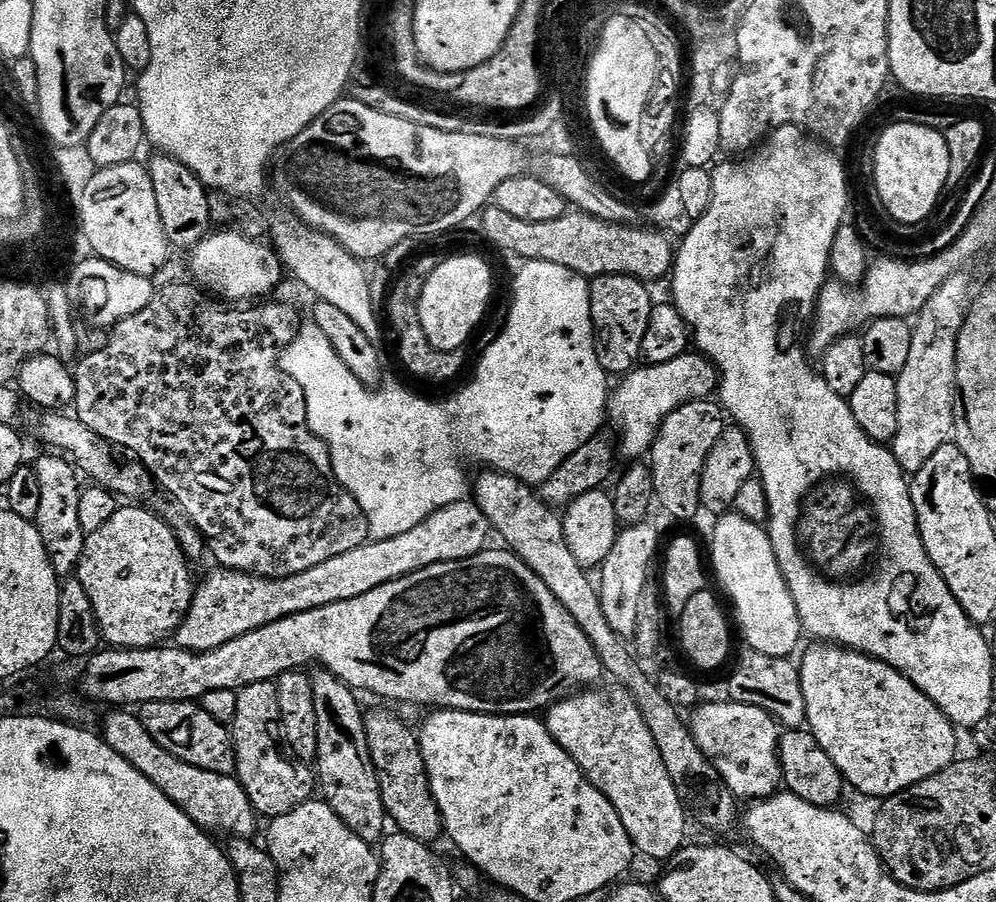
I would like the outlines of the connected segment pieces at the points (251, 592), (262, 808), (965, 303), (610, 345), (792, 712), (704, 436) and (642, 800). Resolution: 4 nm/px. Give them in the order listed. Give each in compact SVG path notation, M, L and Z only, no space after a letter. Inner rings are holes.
M465 498L430 514L414 530L406 530L398 538L369 539L354 550L346 550L346 554L338 554L338 558L330 558L330 562L322 562L322 566L314 566L314 570L302 570L297 576L267 580L264 576L220 568L195 585L188 611L174 633L175 647L191 652L214 650L226 646L226 642L234 642L242 634L270 626L270 622L334 602L353 600L378 586L386 586L386 582L406 578L435 564L476 556L485 551L488 532L490 536L489 522L480 507Z
M258 682L245 688L241 688L236 693L238 698L238 710L234 714L230 731L232 733L232 745L236 747L236 776L242 787L245 788L249 800L256 807L257 813L261 817L275 818L294 810L300 804L308 803L310 793L308 793L308 780L295 768L295 763L287 764L280 757L280 752L276 749L276 740L272 737L272 727L275 729L280 722L280 707L278 706L278 690L275 683Z
M967 275L952 276L936 291L934 298L915 317L910 344L910 359L896 377L898 386L898 430L890 447L900 459L905 473L915 474L934 454L934 450L953 439L952 427L958 424L958 393L956 391L956 341L964 331L968 309L972 307L974 288L968 285Z
M597 276L591 285L592 324L596 327L600 364L609 374L627 374L641 359L642 337L646 334L654 307L654 299L648 293L649 285L635 276Z
M751 650L745 653L728 680L727 695L740 704L758 706L758 710L766 710L785 729L803 729L808 723L808 715L799 667L788 658L770 658L770 654L758 654Z
M715 399L692 400L678 410L674 410L662 422L660 433L652 443L650 453L650 474L654 478L656 491L655 503L660 504L676 520L692 520L696 515L701 515L700 507L700 475L706 466L706 458L710 458L710 450L714 450L714 442L724 433L726 427L726 413Z
M580 690L563 700L556 701L546 712L548 732L574 758L591 784L619 810L622 824L631 836L635 851L654 860L673 859L685 847L686 840L686 808L682 801L682 793L676 787L666 766L662 762L662 754L631 696L623 690L616 692L592 692L596 690Z

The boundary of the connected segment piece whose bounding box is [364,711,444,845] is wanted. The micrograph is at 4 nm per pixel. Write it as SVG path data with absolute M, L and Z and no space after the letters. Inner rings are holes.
M368 712L364 717L364 732L368 735L368 753L376 768L384 811L396 823L395 827L410 838L431 845L442 836L444 819L438 802L432 797L428 771L420 753L420 742L415 731L411 732L392 712Z

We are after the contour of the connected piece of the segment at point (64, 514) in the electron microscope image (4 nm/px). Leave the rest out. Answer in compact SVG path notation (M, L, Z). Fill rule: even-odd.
M60 454L48 455L52 456L40 456L34 461L38 487L42 490L42 503L38 505L38 514L34 523L42 534L42 542L46 546L48 557L57 576L68 578L80 567L86 539L86 534L82 530L82 522L78 522L78 502L82 483L80 484L81 477L71 459Z

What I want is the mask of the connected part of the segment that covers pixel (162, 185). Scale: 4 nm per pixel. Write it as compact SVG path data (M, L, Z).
M156 154L152 161L147 161L146 167L154 182L154 198L158 198L158 214L162 214L162 226L166 230L169 245L173 249L197 248L214 228L210 218L209 189L173 156Z

